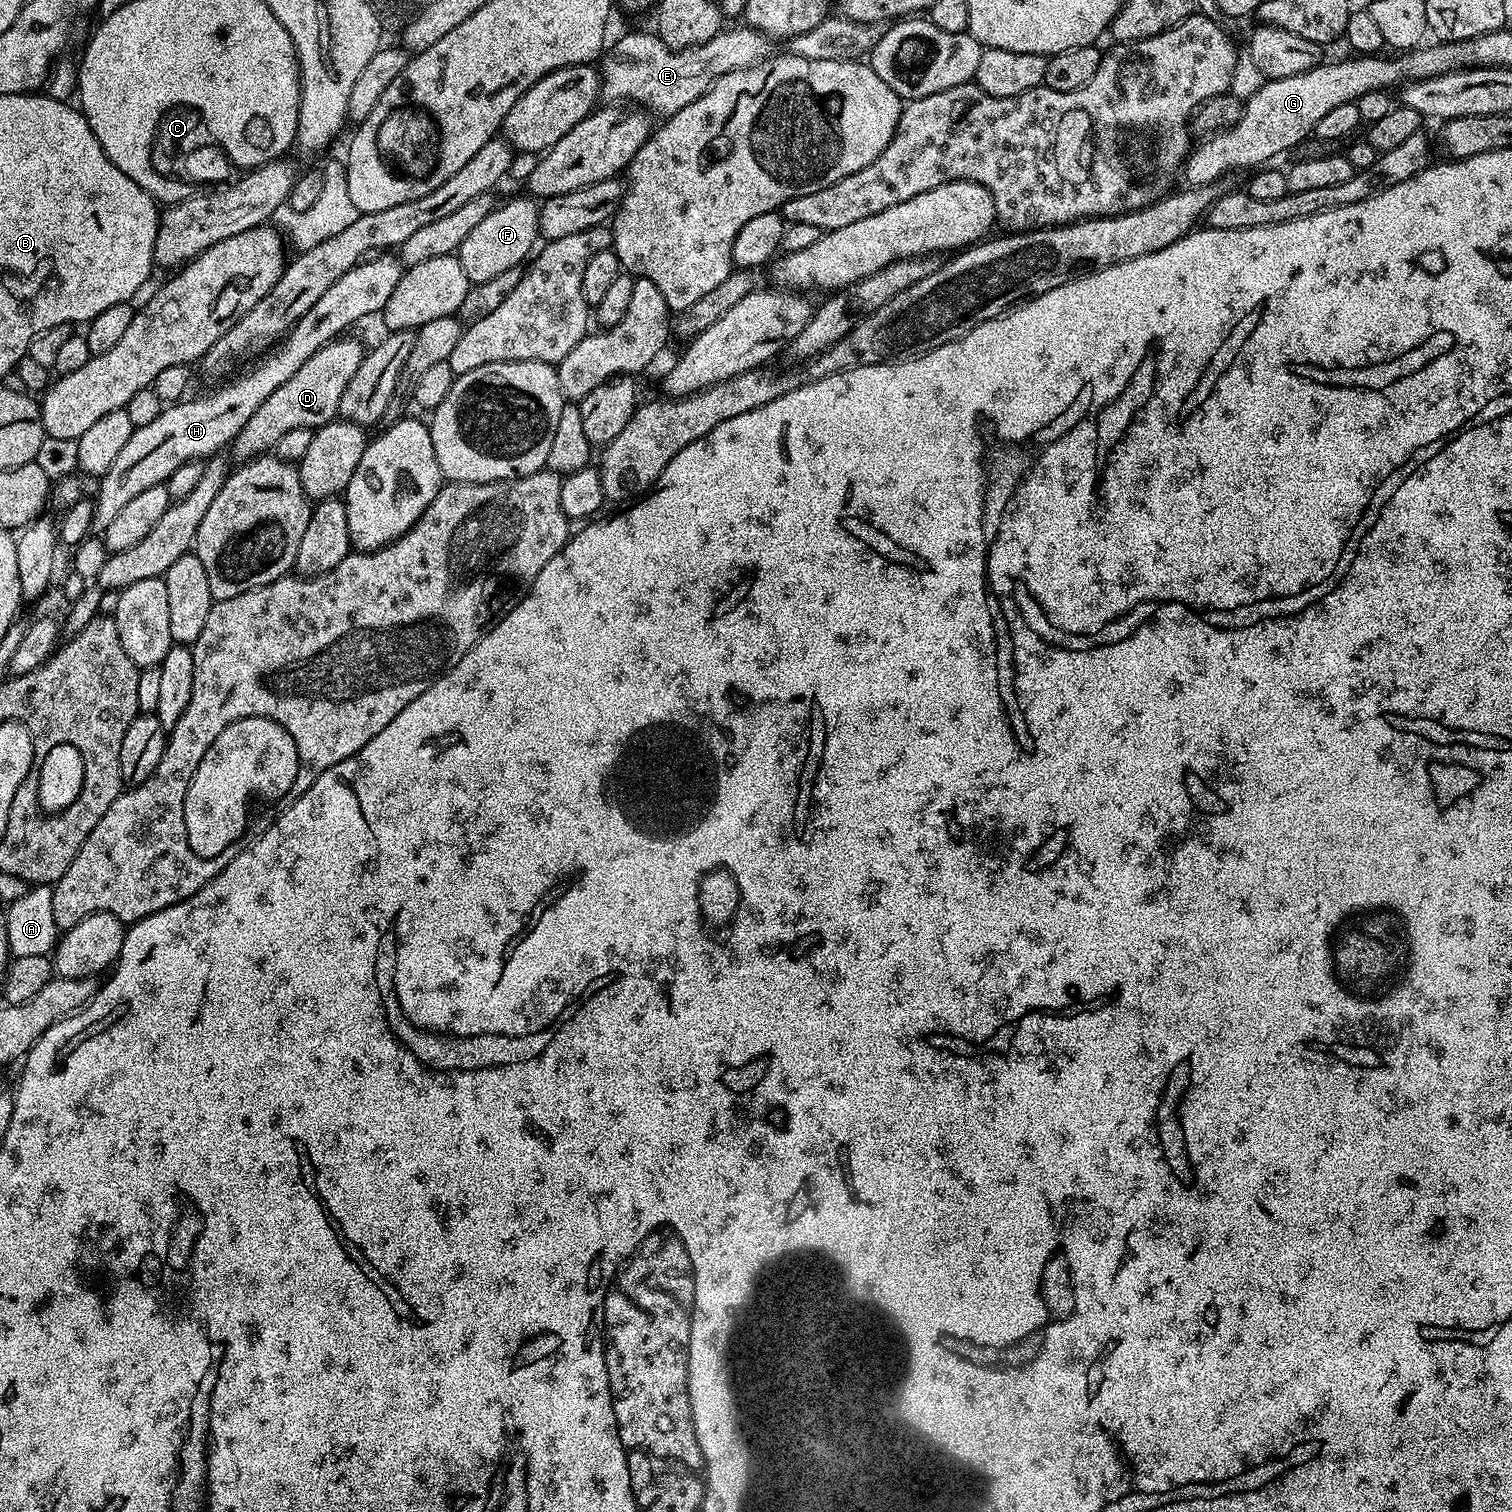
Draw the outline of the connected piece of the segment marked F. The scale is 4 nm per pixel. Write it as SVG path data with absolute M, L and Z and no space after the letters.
M524 196L508 200L505 204L504 201L497 203L496 209L486 214L486 218L482 218L482 222L478 222L462 242L458 255L469 285L486 282L506 270L519 268L533 255L540 236L540 204Z

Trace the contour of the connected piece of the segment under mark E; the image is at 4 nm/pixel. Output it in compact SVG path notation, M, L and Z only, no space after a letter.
M730 28L721 30L714 38L710 38L710 42L677 52L666 46L666 42L662 42L655 31L626 33L613 48L611 45L603 53L603 99L608 102L631 102L651 110L657 117L667 118L682 110L682 106L690 106L690 102L706 94L713 82L722 78L722 74L736 68L747 68L773 55L773 41L757 28Z

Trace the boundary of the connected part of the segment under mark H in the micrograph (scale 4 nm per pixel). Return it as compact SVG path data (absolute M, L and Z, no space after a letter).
M380 254L375 258L365 259L342 274L342 278L338 278L338 282L334 282L334 286L330 286L330 290L326 290L326 294L322 294L322 298L318 298L318 302L314 302L314 306L310 306L306 314L302 314L300 321L288 329L282 342L271 349L273 352L253 372L238 377L201 400L185 398L169 403L160 411L158 418L154 418L154 422L133 428L126 447L118 453L118 458L114 458L110 470L99 477L100 489L94 495L91 531L103 534L110 522L118 518L118 510L123 510L133 498L138 498L142 490L150 490L150 486L167 482L170 474L178 470L178 466L223 453L236 439L242 426L250 422L254 410L258 410L258 406L262 406L262 402L266 402L266 398L270 398L270 394L274 394L274 390L278 390L282 382L294 378L296 371L308 359L314 358L317 350L347 333L344 331L351 324L356 324L375 312L376 315L383 313L404 270L405 267L396 254Z

